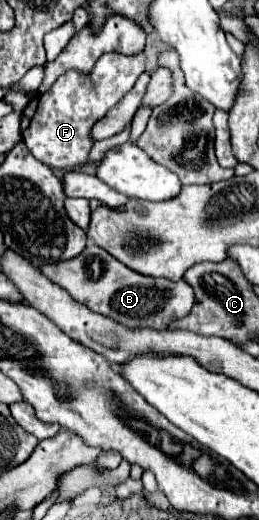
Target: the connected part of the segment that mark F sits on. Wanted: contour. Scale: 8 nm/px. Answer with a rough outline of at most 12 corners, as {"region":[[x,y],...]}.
{"region":[[103,55],[21,113],[31,155],[81,165],[97,119],[131,91],[145,55]]}

